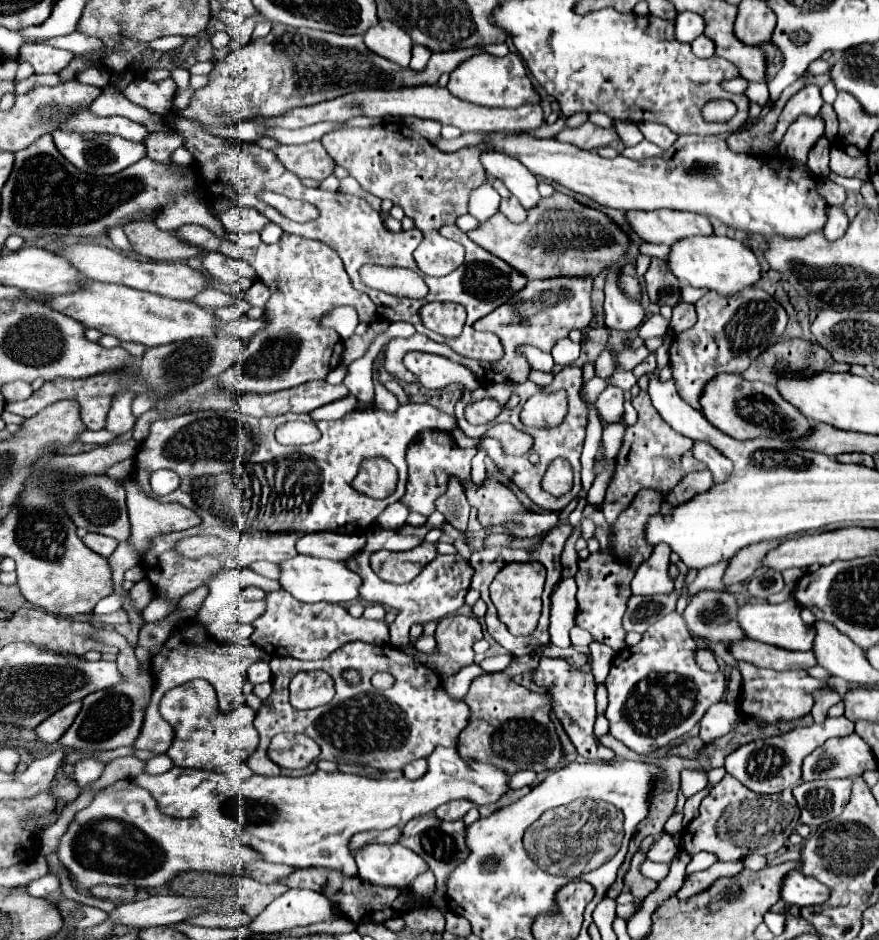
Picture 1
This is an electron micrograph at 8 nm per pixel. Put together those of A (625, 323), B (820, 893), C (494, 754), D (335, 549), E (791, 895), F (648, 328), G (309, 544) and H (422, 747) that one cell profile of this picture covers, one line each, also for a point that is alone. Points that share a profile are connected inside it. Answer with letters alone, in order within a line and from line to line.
A
B E
C
D G
F
H

